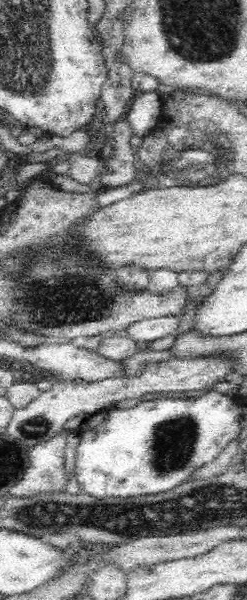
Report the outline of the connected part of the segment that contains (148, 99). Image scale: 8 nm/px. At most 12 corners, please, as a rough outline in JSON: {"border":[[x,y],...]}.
{"border":[[156,90],[138,93],[126,120],[135,135],[157,128],[164,107]]}

